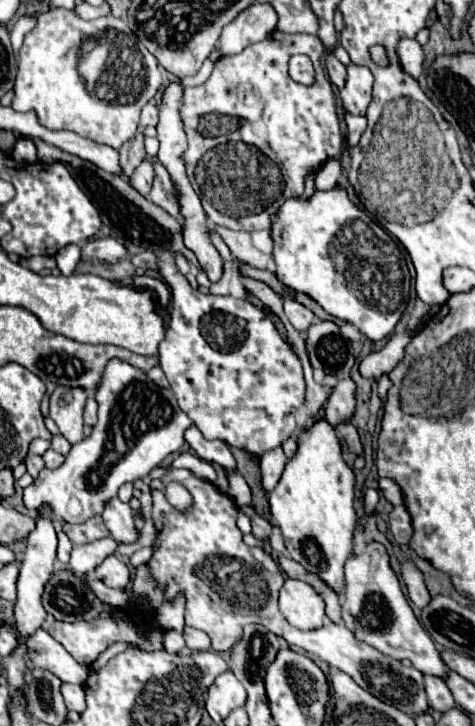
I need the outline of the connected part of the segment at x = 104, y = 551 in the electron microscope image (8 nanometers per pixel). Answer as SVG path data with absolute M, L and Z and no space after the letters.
M103 537L99 541L91 541L85 545L73 545L69 567L79 573L93 573L95 567L111 553L115 553L117 543L111 537Z

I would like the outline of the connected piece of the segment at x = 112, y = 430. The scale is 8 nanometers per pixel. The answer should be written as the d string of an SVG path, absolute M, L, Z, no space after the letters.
M111 359L107 363L95 399L99 403L99 421L93 427L93 433L71 447L61 467L43 469L39 477L23 489L23 505L27 509L39 509L47 505L51 507L53 515L63 519L65 523L83 523L93 515L101 515L105 503L117 495L123 483L147 477L149 471L155 469L167 455L179 451L185 443L183 433L193 425L193 421L179 409L171 389L157 387L143 371L121 359Z

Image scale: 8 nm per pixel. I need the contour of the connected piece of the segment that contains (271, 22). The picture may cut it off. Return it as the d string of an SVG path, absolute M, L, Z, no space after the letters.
M255 3L231 25L227 25L219 37L219 51L221 55L235 55L241 53L247 45L253 45L255 41L263 41L277 25L277 13L273 11L271 5L261 5Z

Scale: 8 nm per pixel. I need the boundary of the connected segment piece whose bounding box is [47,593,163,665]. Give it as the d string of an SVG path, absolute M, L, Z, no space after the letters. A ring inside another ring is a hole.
M129 593L131 605L127 609L111 609L103 611L95 621L75 621L75 623L65 623L65 621L53 621L49 625L51 637L55 637L71 655L75 661L81 665L91 665L99 653L103 653L109 645L115 641L123 641L127 645L139 647L141 651L157 651L163 649L163 629L157 625L151 613L151 605L147 599L135 599L133 593ZM137 611L137 619L135 619Z

